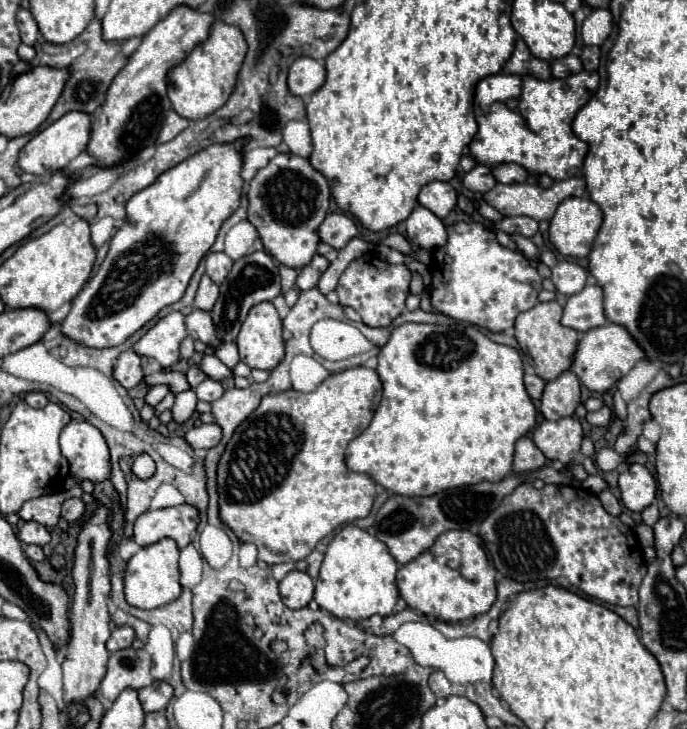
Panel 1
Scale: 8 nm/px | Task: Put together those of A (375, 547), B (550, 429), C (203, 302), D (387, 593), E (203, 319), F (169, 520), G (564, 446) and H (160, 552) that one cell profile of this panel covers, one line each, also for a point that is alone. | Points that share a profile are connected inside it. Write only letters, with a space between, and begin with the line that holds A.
A D
B G
C
E
F
H

